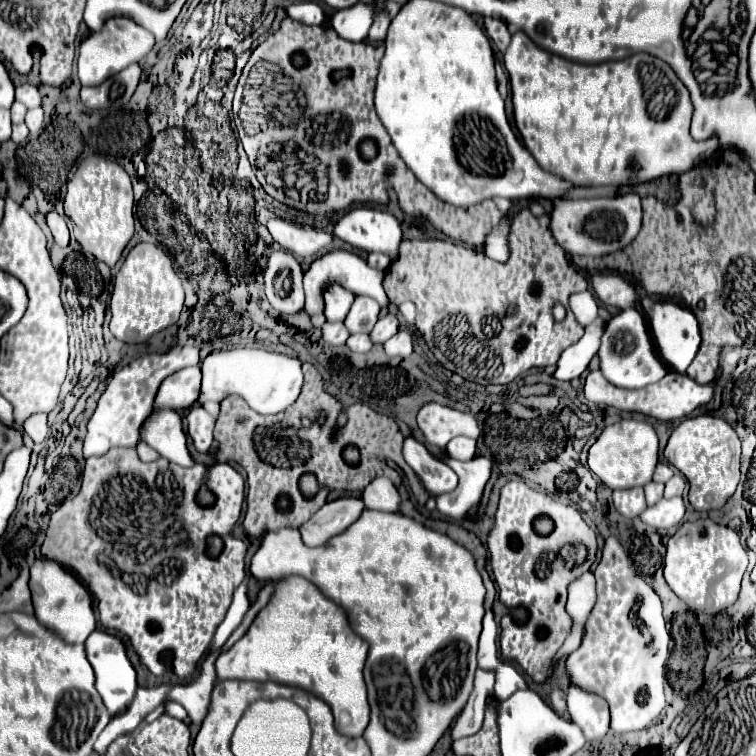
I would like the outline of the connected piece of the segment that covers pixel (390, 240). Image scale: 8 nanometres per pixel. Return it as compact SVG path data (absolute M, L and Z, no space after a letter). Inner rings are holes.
M359 207L359 209L349 211L345 217L341 217L341 221L335 225L335 235L339 239L343 239L345 243L349 243L357 249L363 249L367 253L377 251L383 255L395 255L399 251L399 243L401 243L401 225L399 225L397 217L393 217L391 213Z

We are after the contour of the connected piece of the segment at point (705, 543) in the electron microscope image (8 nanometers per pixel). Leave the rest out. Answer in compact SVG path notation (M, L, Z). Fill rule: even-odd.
M711 519L683 523L667 543L665 581L695 613L713 615L731 607L737 601L745 569L747 551L741 547L737 531Z

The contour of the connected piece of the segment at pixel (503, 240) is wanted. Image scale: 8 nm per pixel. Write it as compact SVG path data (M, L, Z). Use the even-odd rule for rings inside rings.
M507 215L503 217L503 221L489 233L487 241L485 241L485 253L489 257L493 257L495 261L501 261L505 257L509 257L509 247L507 247L507 233L509 233L509 219Z

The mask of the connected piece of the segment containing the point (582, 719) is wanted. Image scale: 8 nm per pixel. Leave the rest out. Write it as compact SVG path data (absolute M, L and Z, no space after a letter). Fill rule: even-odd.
M575 685L569 687L567 693L567 709L571 721L581 727L587 739L601 739L609 731L609 707L607 701L577 689Z

